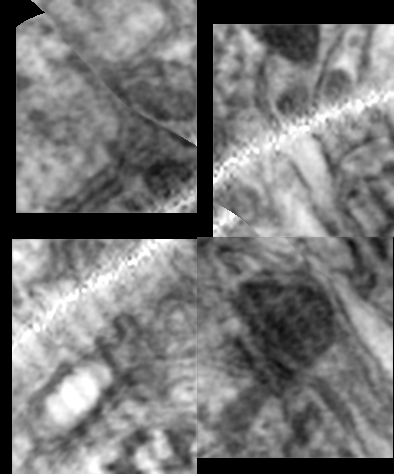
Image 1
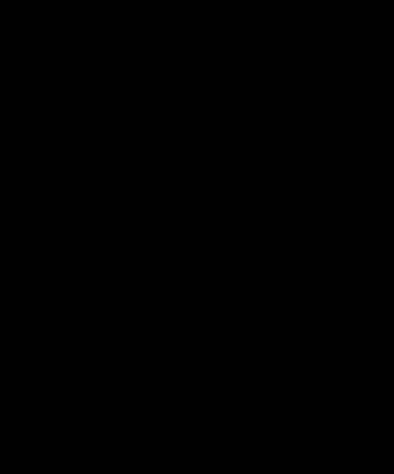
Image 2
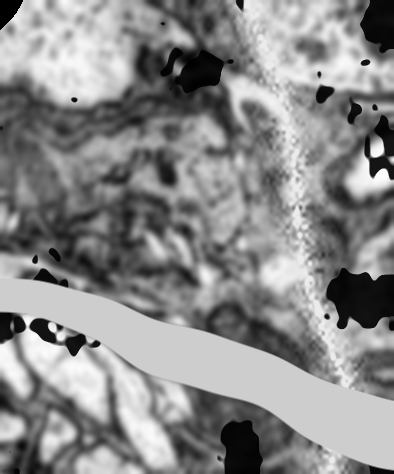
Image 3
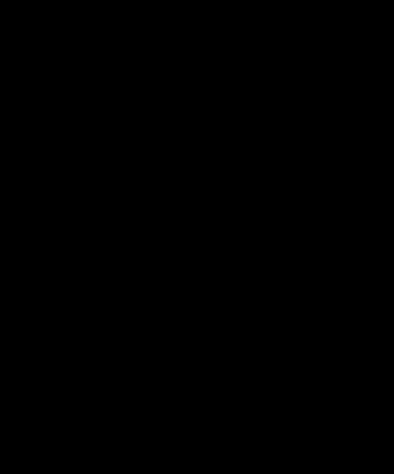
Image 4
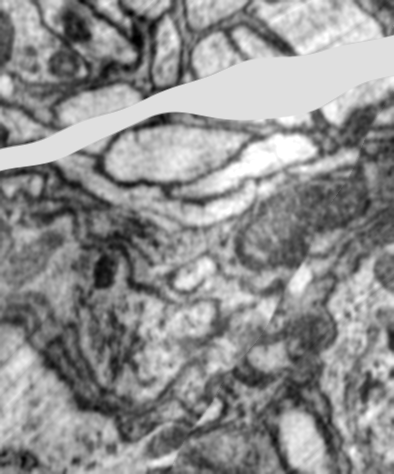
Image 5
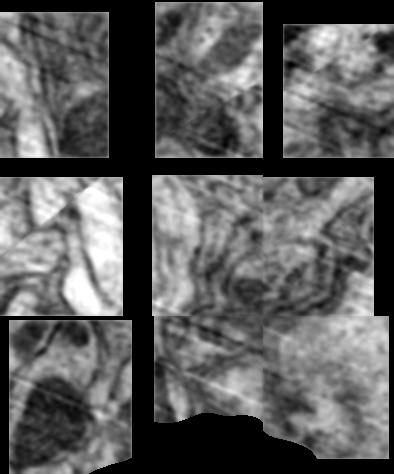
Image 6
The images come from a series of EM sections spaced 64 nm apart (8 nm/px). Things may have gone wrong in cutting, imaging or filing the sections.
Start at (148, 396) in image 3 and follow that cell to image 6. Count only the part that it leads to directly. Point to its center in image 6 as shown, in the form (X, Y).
(7, 75)

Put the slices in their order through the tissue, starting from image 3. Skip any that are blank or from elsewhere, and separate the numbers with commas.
3, 5, 6, 1

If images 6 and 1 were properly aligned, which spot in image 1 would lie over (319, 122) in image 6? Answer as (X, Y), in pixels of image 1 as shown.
(173, 381)

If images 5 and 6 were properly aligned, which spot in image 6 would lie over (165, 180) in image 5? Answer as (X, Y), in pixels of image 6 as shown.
(165, 245)

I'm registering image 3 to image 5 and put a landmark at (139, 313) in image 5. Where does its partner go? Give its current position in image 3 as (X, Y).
(167, 198)

